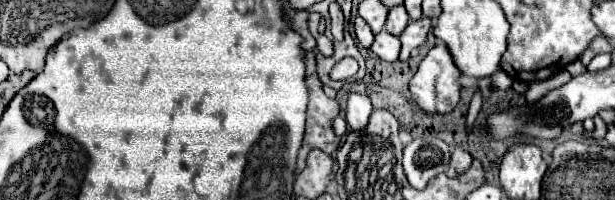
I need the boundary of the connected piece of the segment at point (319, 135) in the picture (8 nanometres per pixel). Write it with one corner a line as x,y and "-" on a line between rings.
311,52
307,54
307,88
311,100
307,108
307,128
305,128
305,138
297,160
297,172
301,172
301,168
305,166
307,154
313,148
323,150
325,154
333,154
339,148
339,138
335,136
335,132
331,134
333,128
331,122
339,114
339,104
337,100
325,96
323,84
315,72
315,58

